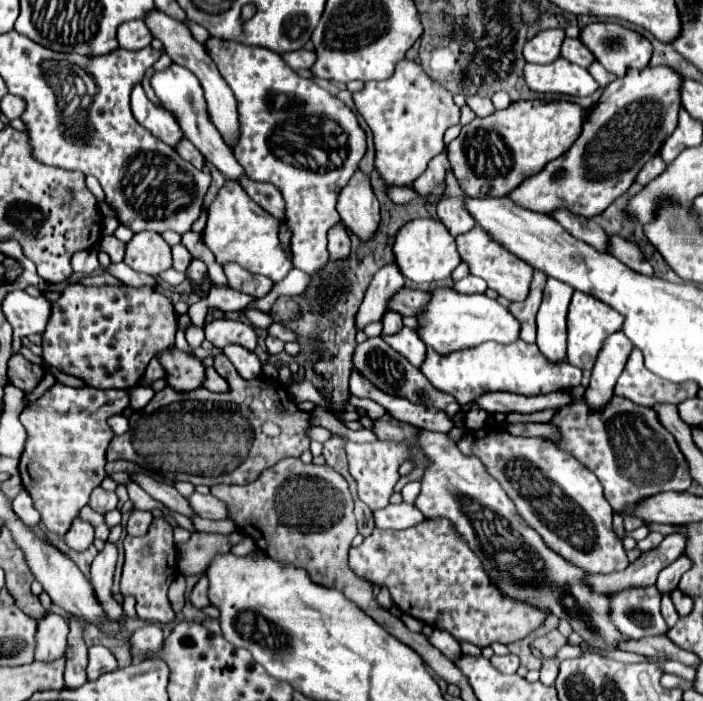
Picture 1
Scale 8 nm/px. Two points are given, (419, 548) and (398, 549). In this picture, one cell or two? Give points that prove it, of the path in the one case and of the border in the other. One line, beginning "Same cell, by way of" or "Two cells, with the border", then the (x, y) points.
Same cell, by way of (412, 554)

